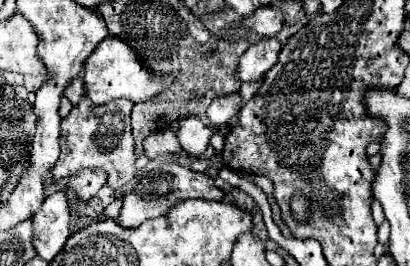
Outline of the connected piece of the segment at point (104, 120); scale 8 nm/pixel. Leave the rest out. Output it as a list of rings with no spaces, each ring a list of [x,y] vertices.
[[[87,96],[79,100],[77,106],[61,120],[61,156],[53,166],[55,180],[75,174],[81,168],[103,168],[109,172],[109,186],[113,190],[125,186],[135,178],[135,152],[133,152],[133,134],[131,134],[131,100],[111,100],[103,106],[93,104]]]

